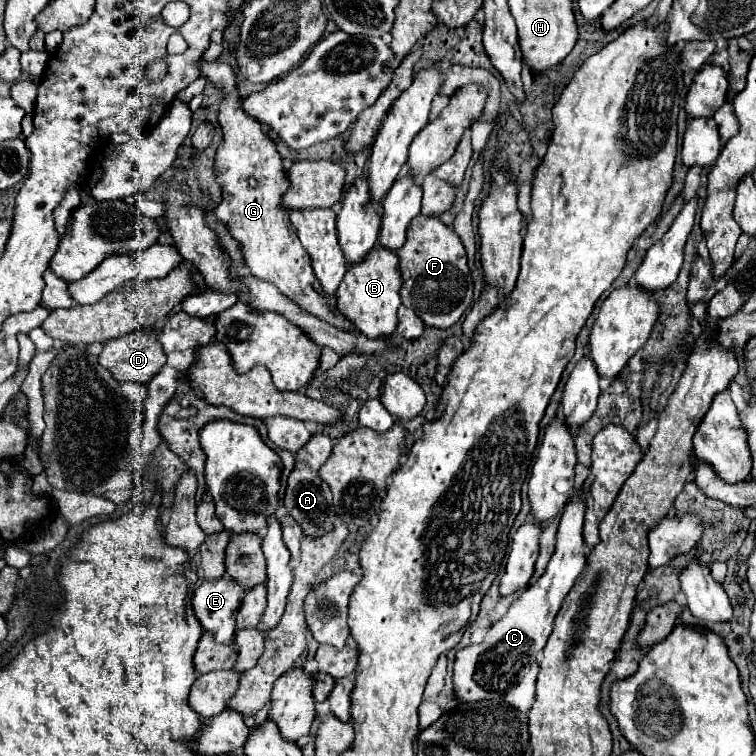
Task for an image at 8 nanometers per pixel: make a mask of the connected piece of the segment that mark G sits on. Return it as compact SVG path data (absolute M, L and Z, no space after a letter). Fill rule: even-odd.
M200 59L198 65L200 77L222 91L224 97L218 107L218 123L222 127L224 141L214 157L214 171L216 181L222 187L222 201L214 209L214 215L218 217L218 221L226 223L232 237L240 241L244 263L252 275L276 285L282 295L290 295L290 299L294 299L294 303L298 303L302 311L318 315L318 319L332 323L334 327L352 331L352 323L348 323L348 319L336 311L332 301L322 295L320 283L310 265L310 255L300 245L300 239L288 219L288 211L282 209L282 195L290 185L286 169L282 165L282 157L276 151L276 143L264 131L262 123L244 113L234 69L230 67L230 63L224 63L220 59ZM248 177L254 177L258 185L250 187Z

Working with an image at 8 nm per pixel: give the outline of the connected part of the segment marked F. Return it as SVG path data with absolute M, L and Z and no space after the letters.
M424 215L414 217L408 227L408 239L404 247L396 251L396 255L400 259L400 273L404 279L404 285L400 289L404 307L398 309L398 329L396 329L398 337L418 339L424 331L424 323L428 327L448 329L474 303L472 297L474 285L462 241L438 217L424 217Z

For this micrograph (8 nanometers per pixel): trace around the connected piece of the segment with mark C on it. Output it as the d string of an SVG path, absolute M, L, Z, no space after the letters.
M578 491L578 495L564 507L562 511L562 521L560 521L560 527L558 527L558 535L556 535L556 551L544 571L544 575L528 585L524 589L524 593L508 607L506 615L494 623L488 633L486 633L486 639L480 643L480 645L468 645L464 649L460 649L456 653L456 661L454 661L454 675L452 675L452 681L454 681L454 697L458 701L464 701L464 703L470 703L470 701L482 701L482 699L500 699L508 689L512 689L516 683L518 683L518 675L522 671L526 671L538 657L538 653L544 649L546 645L546 639L552 631L552 623L554 623L554 617L564 601L564 595L572 589L576 577L582 573L582 567L584 567L584 553L582 551L582 545L584 545L584 539L582 539L582 519L584 519L584 501L580 497L582 493Z

